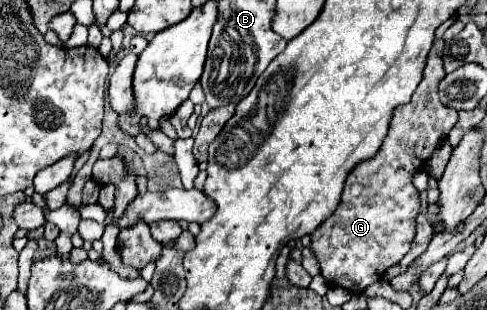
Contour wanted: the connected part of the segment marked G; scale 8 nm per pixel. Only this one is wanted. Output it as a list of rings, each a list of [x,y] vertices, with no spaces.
[[[442,39],[432,45],[424,67],[424,77],[414,91],[412,101],[394,109],[382,147],[372,159],[366,159],[352,169],[344,183],[338,209],[312,233],[310,247],[320,263],[320,273],[332,287],[362,293],[410,249],[416,227],[414,219],[420,213],[420,199],[418,189],[412,185],[412,173],[424,167],[440,139],[444,139],[458,121],[458,113],[442,105],[438,99],[438,85],[446,75],[442,69],[442,49]]]

